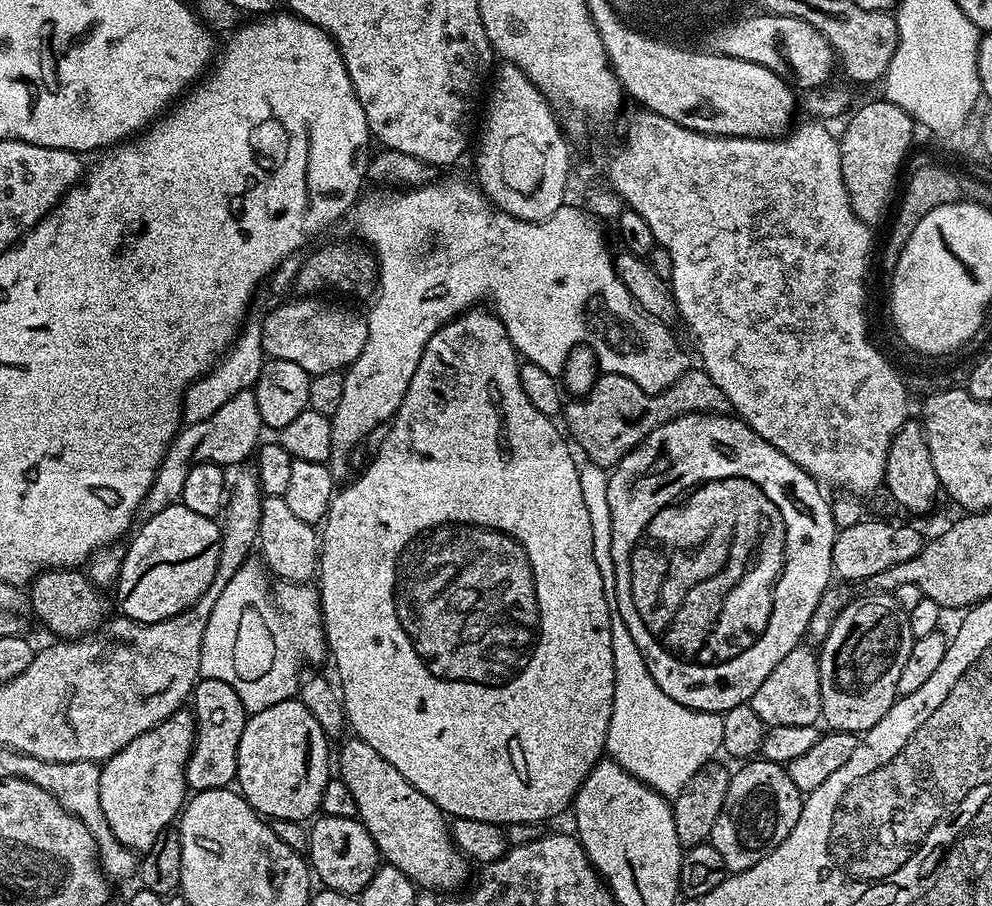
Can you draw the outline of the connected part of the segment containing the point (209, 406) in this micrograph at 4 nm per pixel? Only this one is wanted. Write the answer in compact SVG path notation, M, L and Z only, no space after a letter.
M254 322L254 324L248 325L247 323L227 352L223 353L220 360L213 365L213 368L198 380L193 381L191 387L188 388L187 394L184 396L183 421L190 425L205 421L219 407L224 406L230 398L234 398L234 395L255 387L265 363L266 355L262 344L260 324Z

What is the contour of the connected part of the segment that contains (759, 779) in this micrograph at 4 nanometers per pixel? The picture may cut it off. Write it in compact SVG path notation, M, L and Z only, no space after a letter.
M753 758L741 763L740 768L731 773L732 781L726 790L726 802L722 802L722 810L718 814L718 822L714 822L714 830L710 843L716 847L718 854L722 854L722 862L726 862L729 873L745 872L753 868L766 854L770 854L794 830L794 822L798 822L798 814L802 803L802 794L794 782L790 782L787 767L775 764L763 758Z

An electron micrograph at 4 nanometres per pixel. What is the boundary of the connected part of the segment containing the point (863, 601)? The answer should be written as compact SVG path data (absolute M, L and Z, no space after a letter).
M873 592L871 594L861 595L854 602L850 602L850 606L846 606L846 610L842 610L842 614L838 614L838 618L834 622L830 634L824 639L824 643L818 652L820 658L820 685L822 686L822 706L820 710L823 723L828 723L827 727L831 729L831 731L863 734L869 732L878 722L882 722L886 710L890 710L892 703L898 699L896 694L898 690L898 677L901 676L902 669L906 666L906 658L910 658L912 641L912 631L910 630L908 612L902 606L898 606L896 597L891 592Z

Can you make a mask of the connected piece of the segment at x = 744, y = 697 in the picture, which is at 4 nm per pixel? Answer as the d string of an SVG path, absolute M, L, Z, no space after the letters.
M695 412L686 414L658 426L638 447L630 450L622 462L611 469L608 477L606 498L610 502L610 530L612 531L612 553L616 575L615 611L622 614L634 646L642 650L646 666L674 702L699 712L724 713L739 704L747 704L752 696L766 682L770 670L790 654L805 639L810 614L818 606L818 598L828 589L833 579L832 551L838 531L829 497L824 497L821 485L809 476L786 454L782 454L770 442L761 438L749 424L732 414Z

